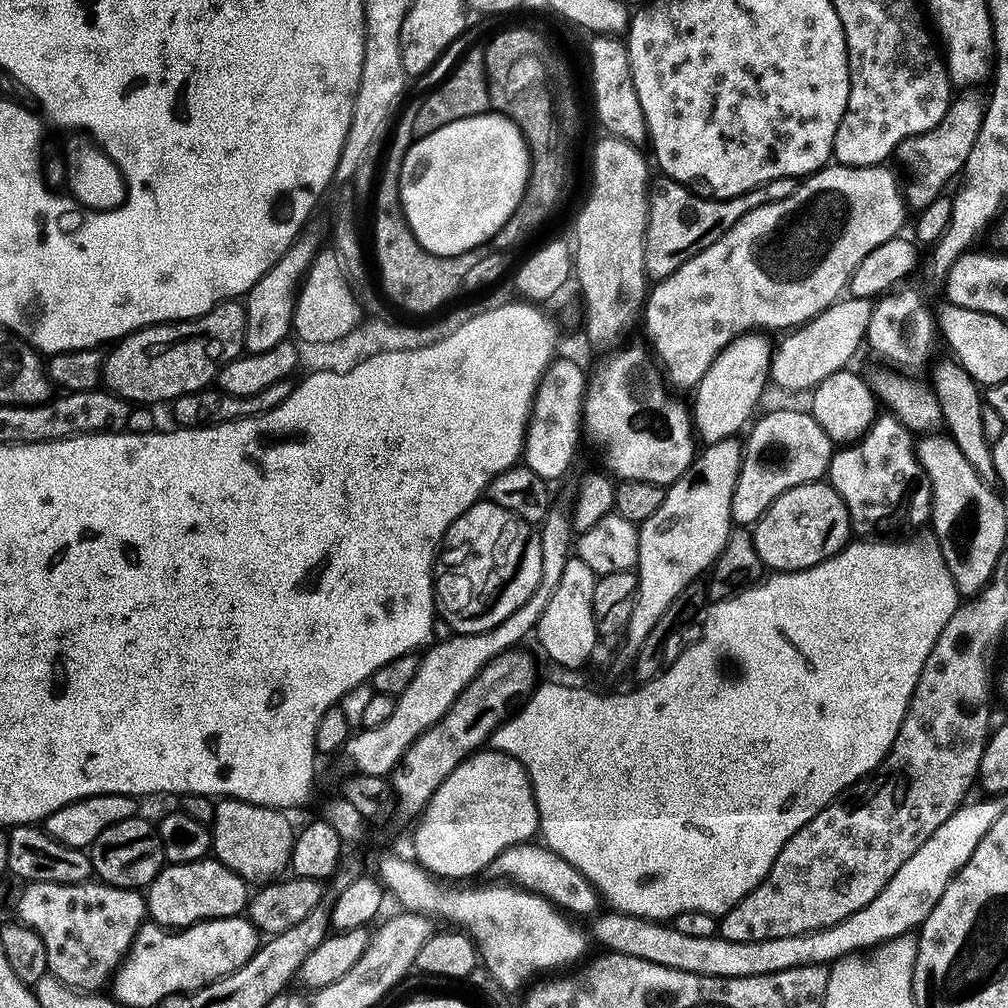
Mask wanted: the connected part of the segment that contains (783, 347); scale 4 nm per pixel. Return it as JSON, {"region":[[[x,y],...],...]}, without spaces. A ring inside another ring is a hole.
{"region":[[[848,296],[838,300],[810,323],[789,333],[773,351],[771,381],[788,392],[813,391],[826,378],[843,371],[867,341],[875,301],[868,296]]]}

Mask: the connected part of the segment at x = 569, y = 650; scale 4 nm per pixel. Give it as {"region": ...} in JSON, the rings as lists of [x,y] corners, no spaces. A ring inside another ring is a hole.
{"region":[[[579,558],[570,559],[559,589],[540,619],[540,644],[544,647],[545,654],[564,668],[580,668],[596,655],[598,637],[594,622],[594,590],[597,579],[596,572],[590,570],[586,562]]]}

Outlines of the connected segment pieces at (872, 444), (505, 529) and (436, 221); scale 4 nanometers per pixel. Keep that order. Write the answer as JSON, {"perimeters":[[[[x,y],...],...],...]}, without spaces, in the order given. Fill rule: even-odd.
{"perimeters":[[[[884,414],[877,419],[864,437],[851,446],[844,446],[833,455],[830,469],[830,483],[833,490],[843,498],[852,519],[852,531],[857,537],[872,538],[879,528],[888,524],[888,519],[899,510],[908,496],[908,491],[921,479],[918,444],[913,433],[908,431],[904,423],[891,414]]],[[[477,502],[473,508],[469,508],[466,514],[462,514],[450,526],[450,530],[444,536],[442,551],[434,565],[434,591],[436,594],[436,611],[439,619],[444,620],[453,628],[456,636],[480,636],[483,632],[493,632],[494,629],[500,628],[516,612],[520,612],[533,598],[535,590],[538,589],[539,582],[542,580],[543,552],[540,545],[540,536],[534,531],[533,525],[526,523],[525,520],[508,512],[502,505],[495,502]]],[[[485,114],[466,118],[429,136],[421,136],[406,154],[400,179],[400,206],[420,245],[435,256],[461,256],[492,242],[528,194],[534,159],[519,126],[506,115]]]]}

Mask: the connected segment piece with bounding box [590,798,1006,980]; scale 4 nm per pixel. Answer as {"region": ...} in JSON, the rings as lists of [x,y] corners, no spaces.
{"region":[[[984,798],[981,804],[965,803],[964,807],[951,816],[947,822],[894,874],[890,886],[882,890],[882,894],[866,910],[858,910],[846,922],[821,932],[811,932],[805,936],[794,938],[774,938],[766,942],[730,942],[723,938],[686,938],[686,934],[678,934],[675,926],[665,926],[660,922],[639,920],[637,916],[623,914],[600,914],[591,921],[591,935],[601,944],[601,949],[617,956],[642,958],[646,962],[654,962],[658,966],[666,966],[674,970],[682,970],[699,976],[737,980],[738,978],[754,978],[769,976],[795,968],[808,968],[811,964],[835,965],[838,960],[848,956],[867,953],[869,950],[897,940],[899,936],[907,936],[923,928],[930,918],[934,906],[946,894],[950,882],[970,862],[974,850],[986,838],[986,834],[1002,818],[1006,804],[1000,798]]]}

